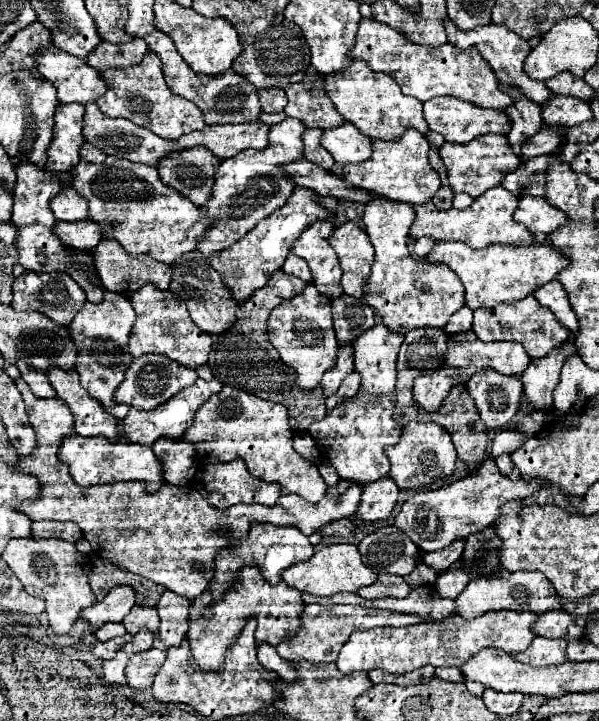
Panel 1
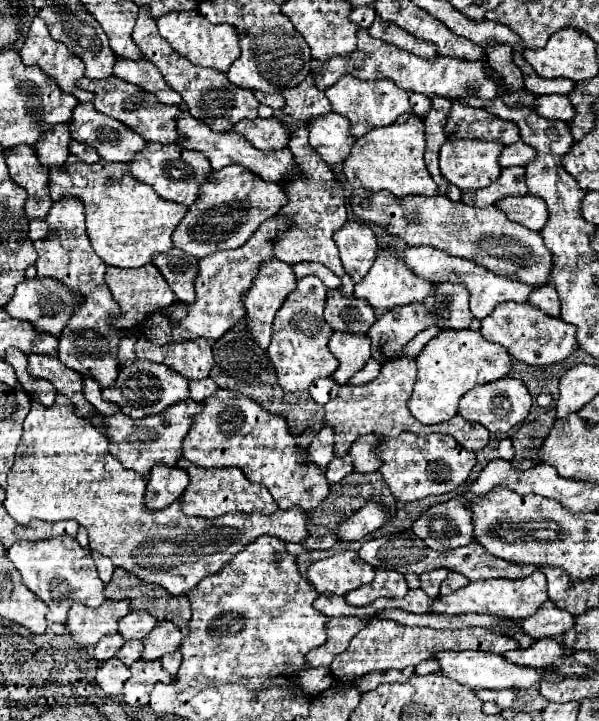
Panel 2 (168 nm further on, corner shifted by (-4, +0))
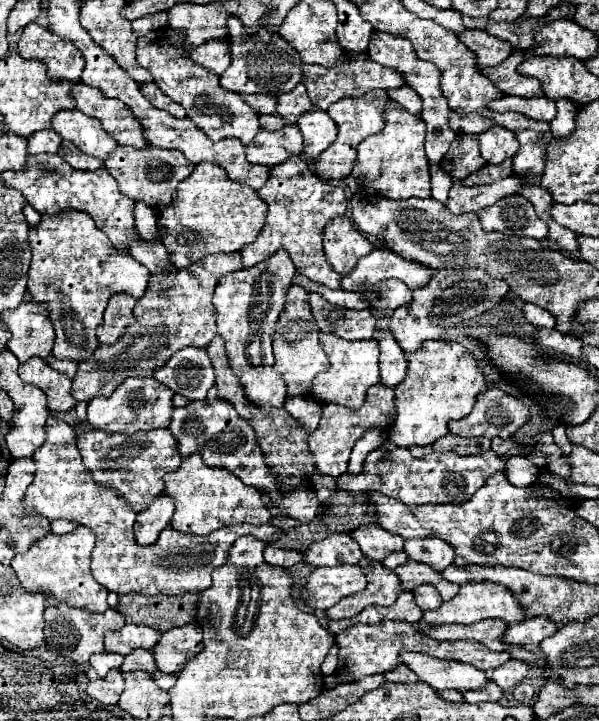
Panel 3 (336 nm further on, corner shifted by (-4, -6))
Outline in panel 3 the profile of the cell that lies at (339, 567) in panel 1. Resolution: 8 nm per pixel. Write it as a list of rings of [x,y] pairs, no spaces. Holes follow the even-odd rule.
[[[342,564],[336,568],[316,568],[306,580],[306,604],[314,610],[328,610],[338,600],[366,588],[366,576],[360,566]]]

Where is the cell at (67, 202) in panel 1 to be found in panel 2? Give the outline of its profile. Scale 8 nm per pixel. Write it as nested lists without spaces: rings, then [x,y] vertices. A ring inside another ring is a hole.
[[[64,198],[60,202],[56,200],[48,212],[46,222],[52,228],[52,234],[46,240],[34,242],[34,248],[38,252],[36,260],[38,276],[58,278],[68,288],[84,296],[84,302],[78,308],[74,308],[74,316],[60,334],[58,358],[68,368],[96,380],[100,388],[110,388],[120,372],[116,362],[118,346],[124,338],[132,334],[132,330],[112,326],[112,320],[120,318],[120,306],[116,304],[106,286],[106,264],[96,256],[96,252],[88,242],[84,228],[84,204],[76,198]]]

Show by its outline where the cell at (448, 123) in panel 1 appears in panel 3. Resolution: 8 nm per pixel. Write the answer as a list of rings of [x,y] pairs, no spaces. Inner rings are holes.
[[[494,126],[488,132],[478,134],[478,140],[482,148],[482,158],[488,164],[500,164],[506,158],[514,158],[516,152],[520,150],[516,134],[500,126]]]

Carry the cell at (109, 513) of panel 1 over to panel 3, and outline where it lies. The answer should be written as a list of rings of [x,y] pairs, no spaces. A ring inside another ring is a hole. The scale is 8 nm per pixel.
[[[50,416],[46,420],[46,440],[36,450],[32,460],[36,464],[36,476],[34,476],[34,482],[26,490],[24,504],[38,510],[48,520],[62,518],[62,520],[70,520],[70,522],[76,522],[76,524],[82,524],[82,526],[90,528],[96,534],[96,546],[94,546],[94,552],[92,552],[92,574],[94,574],[98,584],[102,584],[106,590],[116,592],[120,596],[130,594],[130,592],[148,594],[148,596],[150,594],[160,594],[160,592],[162,594],[204,592],[210,586],[210,572],[226,562],[228,550],[230,550],[230,546],[234,544],[236,538],[250,534],[250,536],[254,536],[262,542],[270,542],[270,540],[276,540],[280,536],[280,532],[276,528],[272,528],[270,524],[262,524],[262,526],[252,526],[252,524],[222,526],[220,530],[216,530],[208,536],[180,534],[180,532],[176,532],[168,526],[168,528],[164,528],[164,532],[160,532],[154,546],[136,546],[136,542],[134,542],[136,513],[124,504],[124,498],[120,498],[112,488],[104,490],[104,486],[98,486],[92,480],[92,474],[84,470],[82,460],[80,460],[80,452],[76,450],[76,432],[74,432],[72,426],[68,426],[66,422]]]

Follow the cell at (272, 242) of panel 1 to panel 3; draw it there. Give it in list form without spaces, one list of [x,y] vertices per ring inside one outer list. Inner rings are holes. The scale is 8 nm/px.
[[[238,252],[212,254],[184,270],[168,268],[160,270],[160,274],[152,274],[146,294],[134,306],[136,324],[128,326],[114,344],[100,344],[96,354],[92,354],[92,362],[78,364],[70,394],[82,402],[90,402],[96,396],[108,398],[124,378],[150,378],[154,370],[164,366],[178,350],[186,346],[206,348],[216,336],[216,314],[212,306],[214,288],[222,276],[234,270],[240,270]]]

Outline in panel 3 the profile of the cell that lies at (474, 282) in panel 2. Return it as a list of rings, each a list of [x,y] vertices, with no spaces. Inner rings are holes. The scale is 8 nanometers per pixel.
[[[376,248],[368,256],[360,258],[360,262],[356,262],[356,268],[352,270],[352,274],[342,276],[340,286],[342,290],[364,292],[364,290],[370,290],[370,286],[376,286],[376,282],[382,282],[388,278],[402,280],[410,290],[414,290],[428,284],[430,268],[416,262],[408,262],[398,254],[394,254],[392,250]]]

